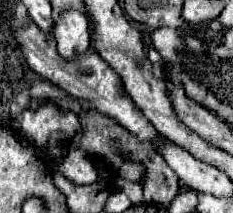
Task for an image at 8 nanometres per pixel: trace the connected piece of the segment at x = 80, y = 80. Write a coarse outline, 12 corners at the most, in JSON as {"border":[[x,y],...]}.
{"border":[[36,24],[16,38],[28,66],[74,98],[90,100],[140,140],[156,128],[92,50],[74,62]]}

